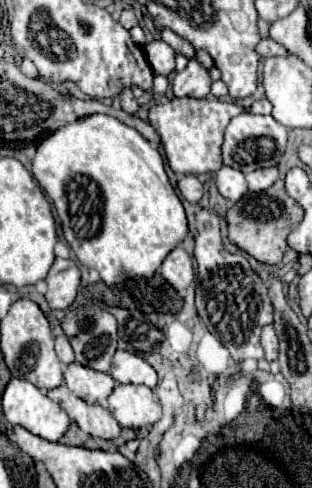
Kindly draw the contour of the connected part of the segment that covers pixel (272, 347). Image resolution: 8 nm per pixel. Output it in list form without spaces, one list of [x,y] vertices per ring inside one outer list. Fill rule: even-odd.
[[[263,327],[261,345],[265,349],[265,359],[267,361],[275,361],[277,359],[277,351],[279,351],[279,341],[277,341],[277,333],[275,333],[273,327]]]

